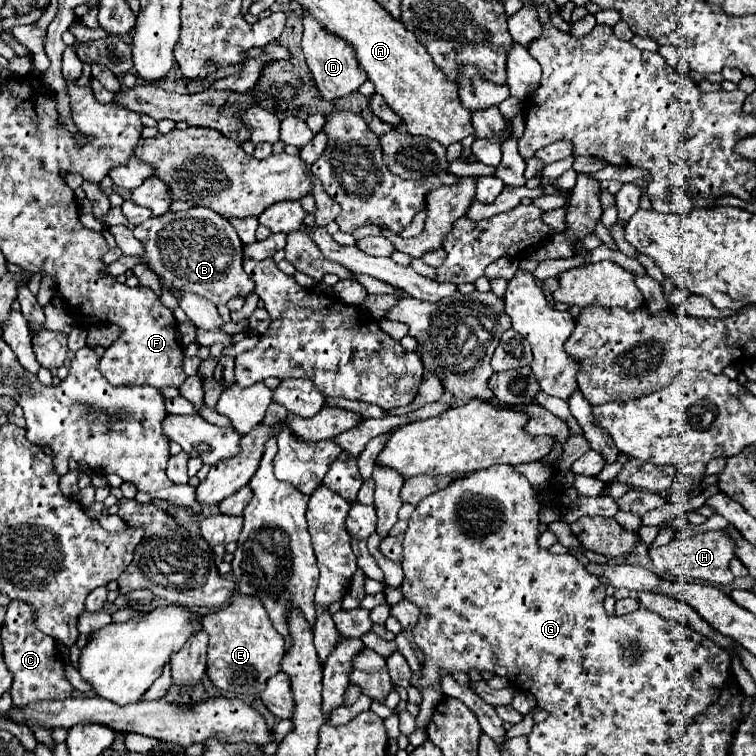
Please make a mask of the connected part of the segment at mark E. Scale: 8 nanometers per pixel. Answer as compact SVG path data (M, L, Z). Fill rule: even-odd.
M237 594L229 606L205 614L203 630L209 634L207 674L217 688L251 698L265 688L267 678L281 670L285 640L271 624L263 602L255 600L255 596Z

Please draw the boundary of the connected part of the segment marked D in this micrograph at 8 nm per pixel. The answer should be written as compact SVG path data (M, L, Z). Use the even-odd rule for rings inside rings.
M305 10L305 16L303 16L303 26L305 26L305 32L303 32L301 48L303 48L305 62L309 66L309 72L313 74L313 80L317 84L321 98L331 102L331 100L337 100L337 98L343 98L343 96L357 92L359 86L367 82L367 74L363 70L359 70L353 48L347 42L339 40L337 36L323 32L319 22L315 22L315 18L311 18L307 10Z

